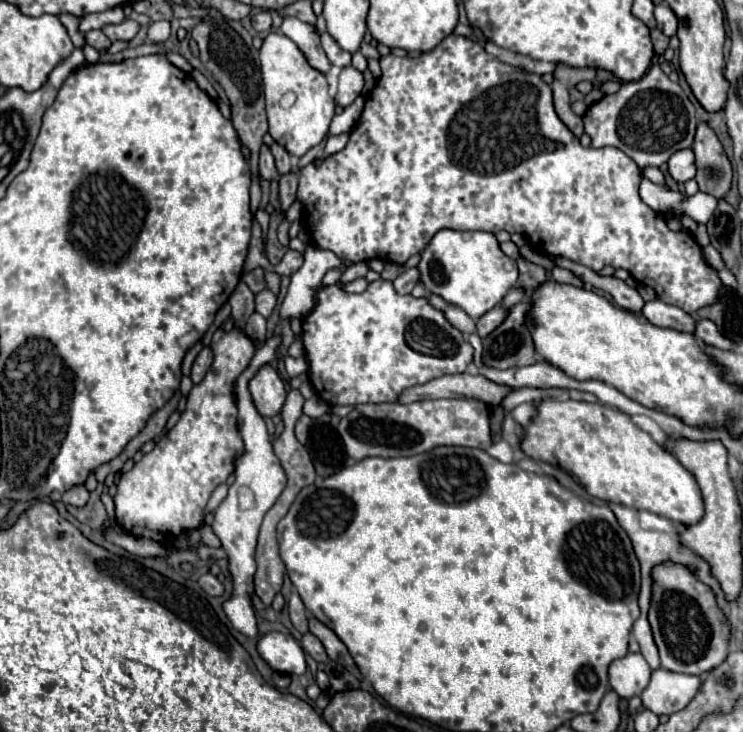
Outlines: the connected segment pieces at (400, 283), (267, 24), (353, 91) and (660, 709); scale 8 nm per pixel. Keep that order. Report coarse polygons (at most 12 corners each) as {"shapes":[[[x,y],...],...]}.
{"shapes":[[[416,267],[406,271],[394,281],[400,295],[414,289],[420,279]],[[256,11],[252,15],[252,27],[270,31],[272,17],[268,11]],[[352,65],[338,77],[334,97],[340,107],[348,107],[362,93],[362,73]],[[656,669],[642,703],[672,715],[692,701],[696,675]]]}

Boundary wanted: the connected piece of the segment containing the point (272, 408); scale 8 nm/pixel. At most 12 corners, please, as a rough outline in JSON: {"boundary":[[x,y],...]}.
{"boundary":[[262,365],[248,391],[262,417],[280,413],[286,387]]}

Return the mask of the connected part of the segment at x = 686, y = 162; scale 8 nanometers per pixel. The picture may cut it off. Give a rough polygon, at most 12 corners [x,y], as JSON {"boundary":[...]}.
{"boundary":[[692,149],[676,151],[668,161],[674,181],[684,183],[696,175]]}

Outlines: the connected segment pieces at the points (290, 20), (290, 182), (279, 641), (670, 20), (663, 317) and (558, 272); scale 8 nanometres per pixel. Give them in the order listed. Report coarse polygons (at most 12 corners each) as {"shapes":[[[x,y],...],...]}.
{"shapes":[[[286,17],[280,31],[298,45],[310,67],[328,75],[330,65],[312,25]],[[294,173],[280,177],[280,203],[286,211],[296,199],[298,179]],[[268,631],[256,645],[276,673],[302,675],[306,657],[292,635]],[[656,5],[654,17],[666,37],[676,35],[678,21],[668,5]],[[660,299],[644,303],[642,315],[656,327],[692,333],[696,319]],[[552,267],[552,279],[558,283],[582,285],[578,277],[572,277],[566,269]]]}

